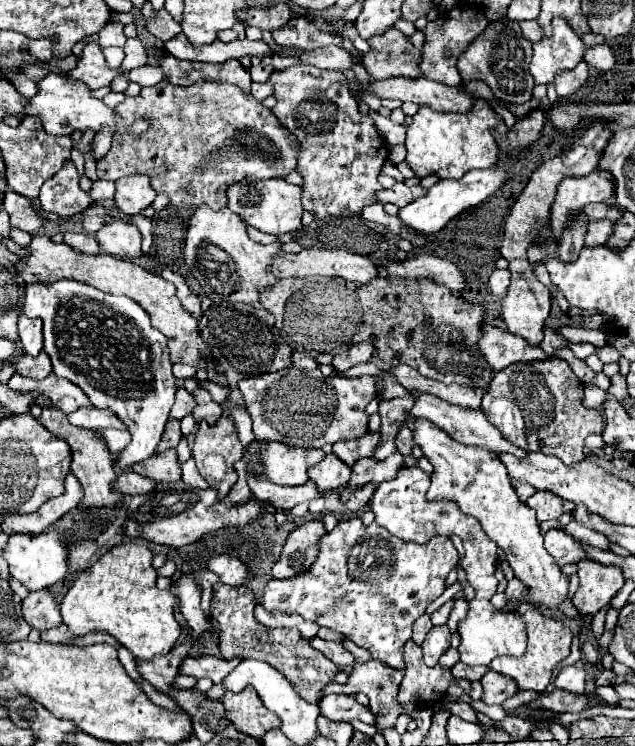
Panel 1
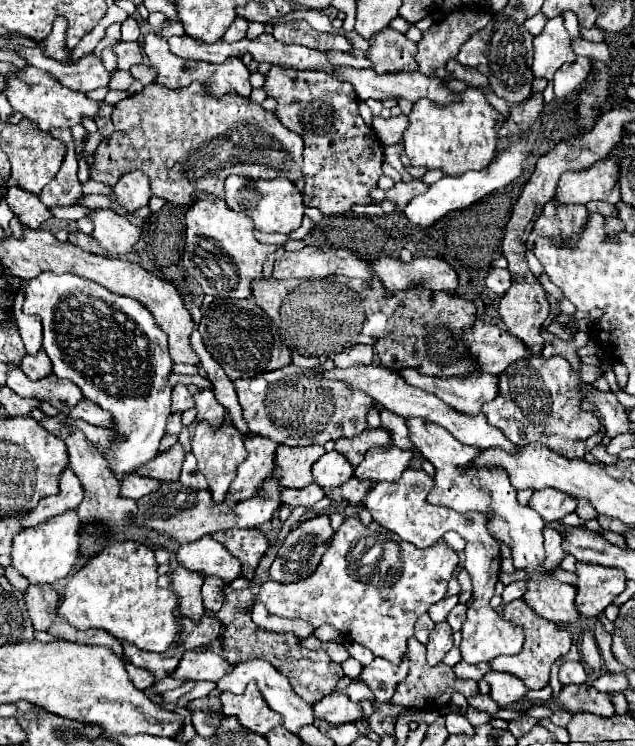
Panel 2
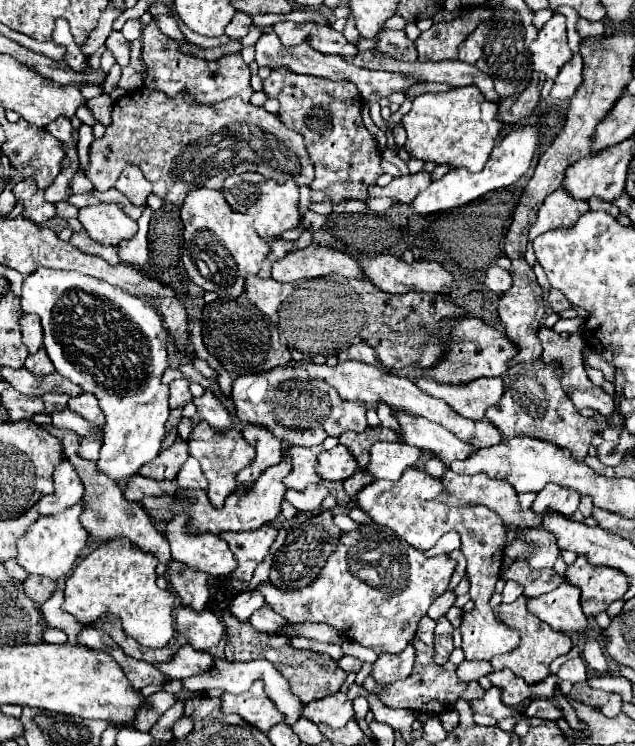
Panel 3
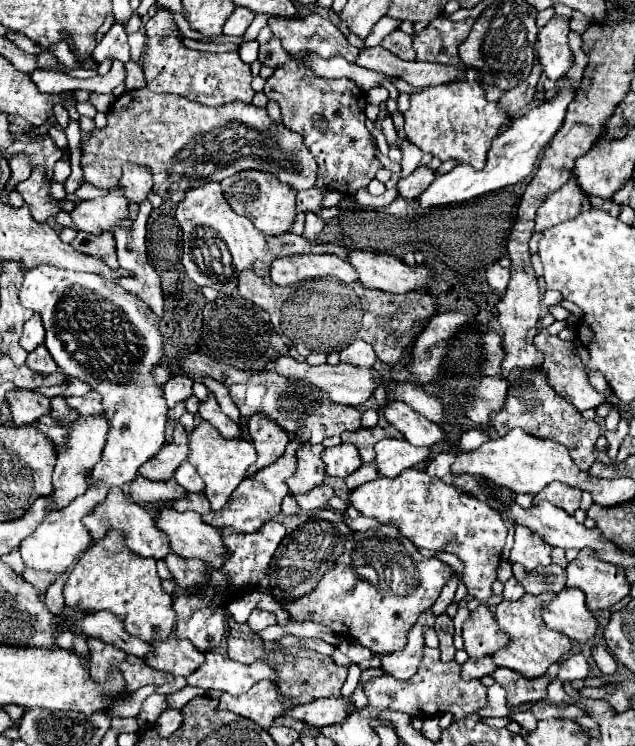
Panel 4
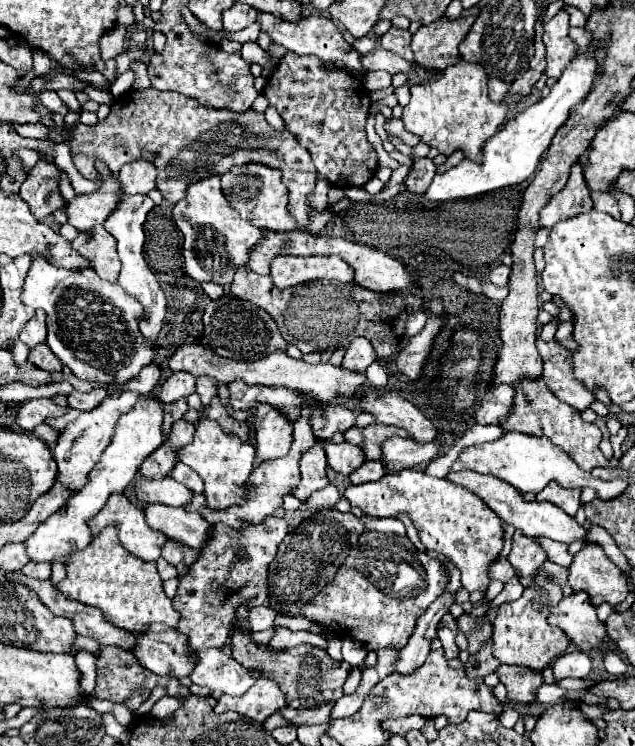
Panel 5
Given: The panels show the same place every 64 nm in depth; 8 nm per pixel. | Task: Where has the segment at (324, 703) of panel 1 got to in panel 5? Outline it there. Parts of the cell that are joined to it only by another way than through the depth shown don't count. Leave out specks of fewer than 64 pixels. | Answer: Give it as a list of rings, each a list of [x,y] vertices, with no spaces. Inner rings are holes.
[[[332,704],[320,706],[320,708],[310,708],[310,710],[294,710],[294,708],[286,706],[280,710],[280,714],[296,726],[312,726],[312,724],[324,724],[330,718],[330,710],[332,710]]]

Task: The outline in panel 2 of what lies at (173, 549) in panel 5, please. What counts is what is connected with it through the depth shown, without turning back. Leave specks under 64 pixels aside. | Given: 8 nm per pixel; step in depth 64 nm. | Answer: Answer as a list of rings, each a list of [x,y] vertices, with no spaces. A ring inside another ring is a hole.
[[[176,566],[168,576],[172,580],[172,590],[178,596],[180,612],[192,620],[200,620],[200,616],[204,614],[204,606],[202,606],[204,576],[184,566]]]

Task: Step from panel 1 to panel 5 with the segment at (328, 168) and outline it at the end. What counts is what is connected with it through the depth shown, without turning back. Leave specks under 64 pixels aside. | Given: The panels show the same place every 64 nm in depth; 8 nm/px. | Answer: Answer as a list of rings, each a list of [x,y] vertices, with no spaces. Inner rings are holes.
[[[286,52],[270,74],[262,94],[284,118],[286,128],[310,152],[322,178],[336,186],[364,186],[374,176],[378,160],[364,130],[372,100],[356,76],[326,68],[326,62],[318,60],[318,56]]]

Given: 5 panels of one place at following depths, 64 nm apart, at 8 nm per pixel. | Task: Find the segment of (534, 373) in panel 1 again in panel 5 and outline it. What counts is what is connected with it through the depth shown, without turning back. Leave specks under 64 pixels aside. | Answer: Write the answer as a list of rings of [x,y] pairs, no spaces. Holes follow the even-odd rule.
[[[528,380],[516,382],[514,388],[516,388],[514,412],[506,420],[500,422],[502,428],[532,434],[532,436],[546,436],[550,442],[564,448],[566,454],[570,454],[570,458],[582,470],[592,470],[598,466],[610,466],[610,462],[600,452],[600,440],[602,440],[600,428],[596,424],[584,422],[576,408],[572,408],[570,404],[560,402],[556,396],[552,396],[552,392],[546,388],[546,384],[542,380],[538,380],[538,382],[528,382]],[[526,398],[530,398],[530,402],[526,402]]]

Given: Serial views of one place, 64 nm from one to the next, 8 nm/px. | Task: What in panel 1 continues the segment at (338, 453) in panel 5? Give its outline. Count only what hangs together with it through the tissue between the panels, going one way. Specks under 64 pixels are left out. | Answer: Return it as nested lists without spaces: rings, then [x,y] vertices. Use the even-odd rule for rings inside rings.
[[[328,454],[322,462],[310,466],[308,476],[312,482],[316,482],[320,492],[338,490],[346,486],[346,480],[350,480],[350,466],[342,464],[342,460],[338,460],[334,454]]]

